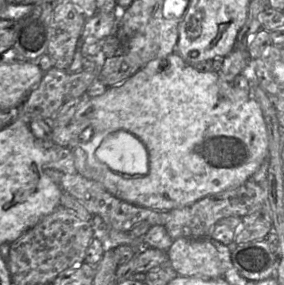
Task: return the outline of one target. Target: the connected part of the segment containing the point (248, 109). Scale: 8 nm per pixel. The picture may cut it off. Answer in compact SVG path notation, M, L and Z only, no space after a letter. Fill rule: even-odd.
M172 52L164 59L155 59L149 61L145 66L143 66L140 70L127 78L121 84L108 87L107 90L100 96L91 98L86 95L82 97L80 105L74 114L73 121L84 120L90 121L90 126L88 127L92 127L92 135L86 141L81 140L78 146L72 149L77 172L88 179L97 181L116 198L153 210L170 211L181 208L190 205L204 197L240 186L249 178L251 178L251 176L256 172L256 170L260 167L268 155L268 136L266 123L264 121L260 105L252 96L252 85L251 94L245 93L242 90L234 88L231 83L222 80L219 72L202 72L197 70L193 65L185 62L177 52ZM117 130L126 130L131 132L144 144L148 152L147 174L142 176L122 175L112 171L105 164L97 160L96 151L101 145L102 141L108 135Z

